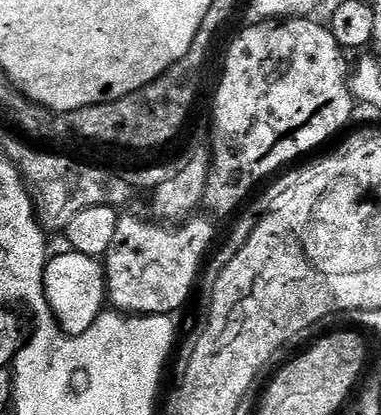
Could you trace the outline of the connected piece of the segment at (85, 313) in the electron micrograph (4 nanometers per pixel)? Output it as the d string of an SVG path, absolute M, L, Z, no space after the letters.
M70 249L64 252L64 255L52 254L47 260L43 278L45 297L60 329L69 335L80 335L90 329L99 320L99 316L104 314L105 304L108 302L107 273L99 259Z

